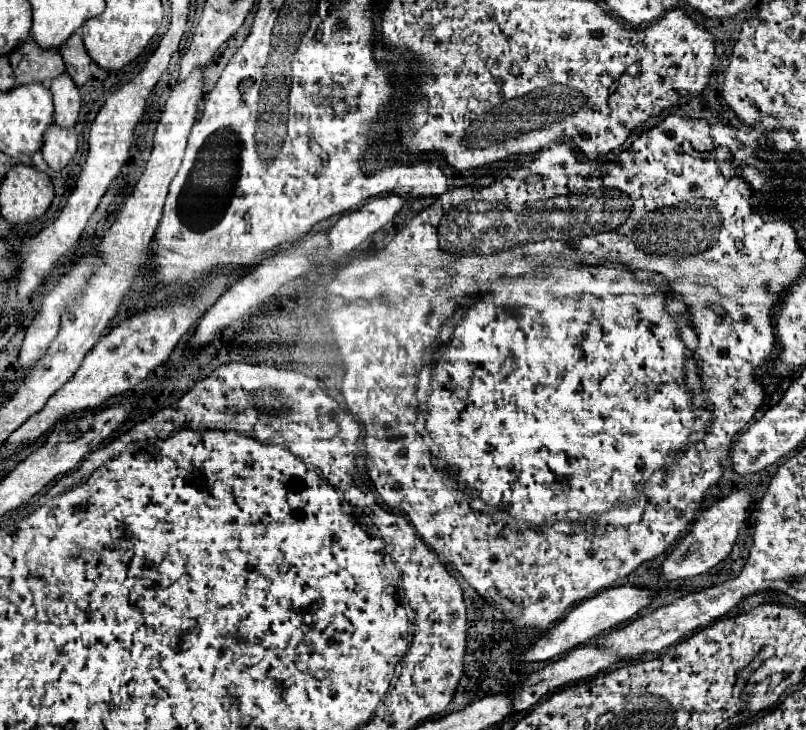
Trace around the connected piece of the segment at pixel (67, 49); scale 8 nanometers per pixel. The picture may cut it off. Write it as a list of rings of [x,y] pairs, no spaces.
[[[73,32],[73,36],[69,36],[69,40],[65,40],[61,44],[61,56],[67,64],[65,66],[67,74],[75,80],[77,86],[83,86],[91,76],[91,72],[89,72],[91,56],[87,54],[87,48],[85,48],[79,32]]]

